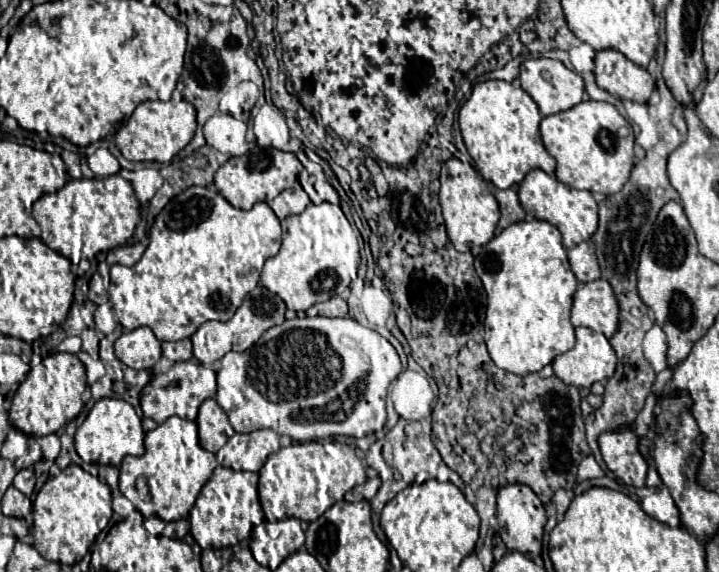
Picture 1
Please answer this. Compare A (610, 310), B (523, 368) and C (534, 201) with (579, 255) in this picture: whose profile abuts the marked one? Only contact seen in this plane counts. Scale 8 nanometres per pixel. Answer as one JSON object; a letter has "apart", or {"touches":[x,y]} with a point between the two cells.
{"A":{"touches":[590,281]},"B":{"touches":[570,267]},"C":{"touches":[578,244]}}

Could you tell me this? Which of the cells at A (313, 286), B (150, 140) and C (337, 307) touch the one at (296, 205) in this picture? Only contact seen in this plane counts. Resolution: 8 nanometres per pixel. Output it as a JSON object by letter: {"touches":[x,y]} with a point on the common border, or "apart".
{"A":{"touches":[295,214]},"B":"apart","C":"apart"}

